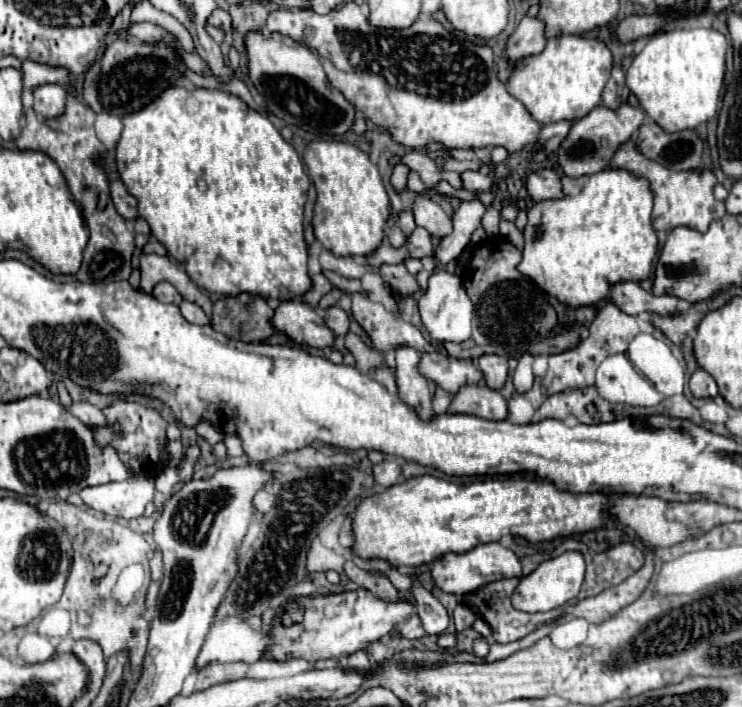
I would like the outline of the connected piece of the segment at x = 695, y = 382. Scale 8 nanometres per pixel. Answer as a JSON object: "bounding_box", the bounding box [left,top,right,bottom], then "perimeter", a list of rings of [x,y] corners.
{"bounding_box":[688,367,718,397],"perimeter":[[[700,367],[692,373],[688,385],[690,385],[690,391],[694,397],[716,397],[718,395],[716,381]]]}

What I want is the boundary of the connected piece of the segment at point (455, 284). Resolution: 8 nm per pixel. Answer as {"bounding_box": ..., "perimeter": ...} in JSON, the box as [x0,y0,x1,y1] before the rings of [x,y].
{"bounding_box":[418,269,474,341],"perimeter":[[[436,269],[428,279],[428,287],[418,301],[422,323],[428,335],[436,341],[466,341],[472,335],[472,317],[474,317],[474,303],[470,301],[460,275]]]}

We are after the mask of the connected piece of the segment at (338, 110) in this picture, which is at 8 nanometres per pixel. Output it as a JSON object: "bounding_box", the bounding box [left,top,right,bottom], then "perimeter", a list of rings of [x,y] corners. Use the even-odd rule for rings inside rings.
{"bounding_box":[246,33,354,137],"perimeter":[[[248,33],[246,51],[250,79],[276,117],[314,135],[336,137],[352,129],[354,105],[330,85],[318,57],[308,47],[280,33]]]}

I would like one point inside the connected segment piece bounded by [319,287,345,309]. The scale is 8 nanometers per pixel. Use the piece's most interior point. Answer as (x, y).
(331, 298)

